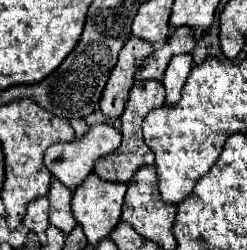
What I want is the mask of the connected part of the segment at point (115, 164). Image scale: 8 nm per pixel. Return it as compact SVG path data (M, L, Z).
M122 131L120 147L114 153L98 159L94 173L100 173L104 181L128 183L144 165L154 165L154 153L144 143L142 131Z

